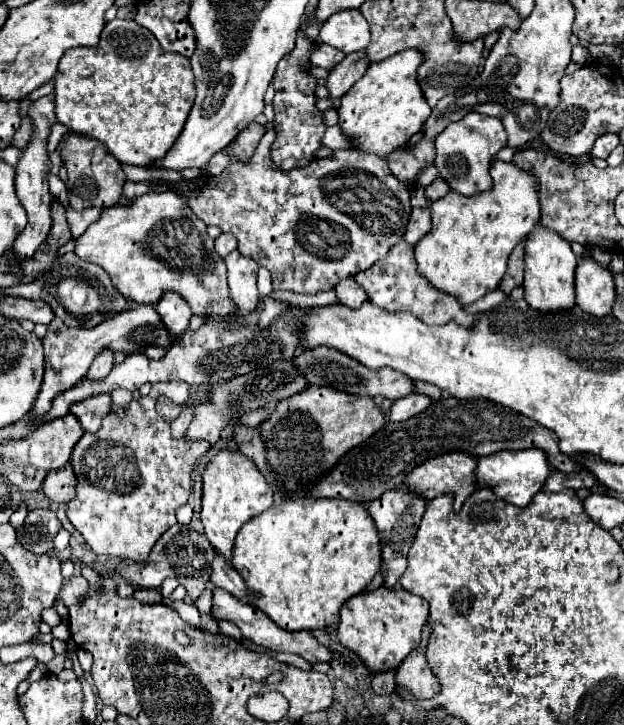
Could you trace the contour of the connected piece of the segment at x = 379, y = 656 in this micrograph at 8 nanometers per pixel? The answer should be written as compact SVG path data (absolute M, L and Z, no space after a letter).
M379 586L369 592L359 592L343 604L337 638L345 648L357 654L371 672L389 670L397 668L405 660L405 656L419 644L427 616L429 604L421 596L415 596L401 586Z

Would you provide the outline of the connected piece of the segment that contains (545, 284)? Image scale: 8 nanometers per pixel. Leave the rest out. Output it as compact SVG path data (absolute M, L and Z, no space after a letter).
M539 226L525 240L525 300L537 312L561 312L575 306L575 268L577 256L571 244L555 232Z

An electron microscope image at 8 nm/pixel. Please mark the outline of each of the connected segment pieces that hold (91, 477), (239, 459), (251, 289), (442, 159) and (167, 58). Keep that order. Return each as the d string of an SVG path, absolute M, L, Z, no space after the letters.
M185 382L155 384L149 396L125 406L123 418L119 414L105 416L101 432L83 434L75 444L71 464L79 484L77 498L67 504L67 518L97 554L143 562L161 534L177 522L175 510L187 502L195 464L209 444L173 440L169 424L155 410L155 402L165 394L175 404L183 404L189 398L189 388Z
M227 450L213 456L213 460L203 472L201 522L205 526L207 540L227 560L227 564L231 564L231 558L233 558L231 550L241 526L253 516L265 512L273 502L275 502L275 492L269 488L261 472L257 472L257 466L253 464L253 460Z
M233 250L223 260L227 264L229 294L235 302L237 312L253 312L261 298L257 292L257 284L255 284L255 276L259 268L257 262L253 262L253 258L241 256L237 250Z
M469 112L459 122L449 124L437 138L435 138L435 168L439 170L439 176L451 186L451 190L473 196L475 192L483 192L491 188L491 176L489 168L493 164L495 154L507 146L507 132L499 118Z
M111 20L101 32L97 46L77 46L63 54L54 76L55 112L61 124L103 142L121 164L145 166L165 156L181 134L195 100L195 80L189 58L165 52L157 38L135 20Z

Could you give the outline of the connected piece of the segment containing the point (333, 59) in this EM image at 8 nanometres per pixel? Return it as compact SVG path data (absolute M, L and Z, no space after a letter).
M319 44L319 50L315 48L315 52L311 56L311 64L321 66L325 70L333 70L343 58L345 58L345 52L337 50L333 46L327 46L327 44Z

